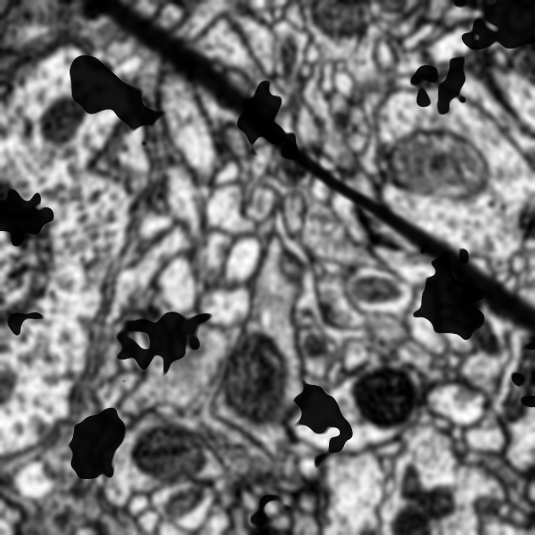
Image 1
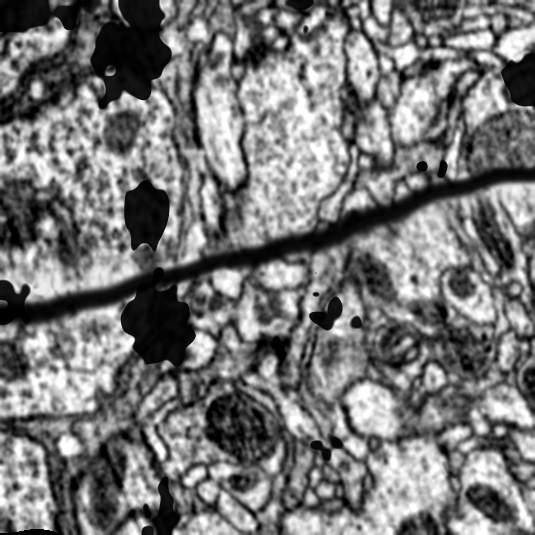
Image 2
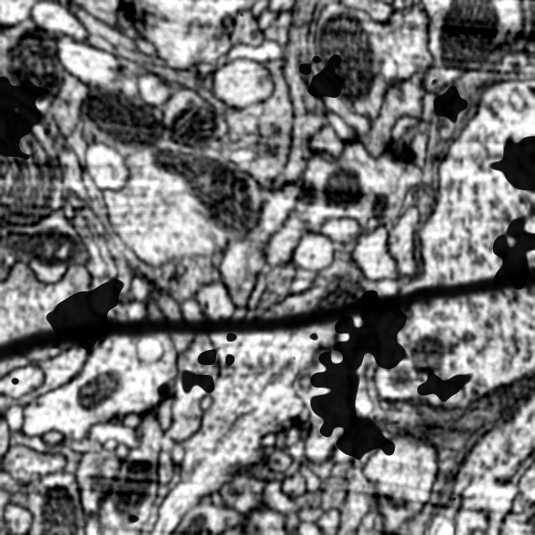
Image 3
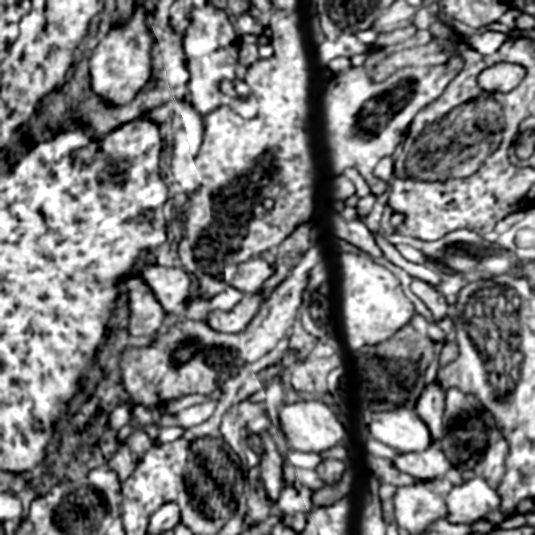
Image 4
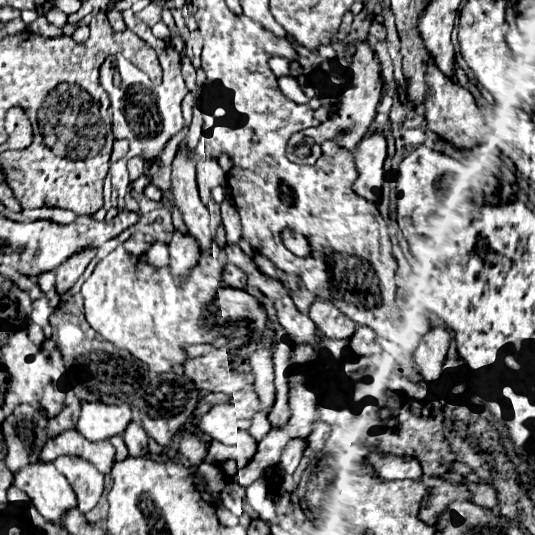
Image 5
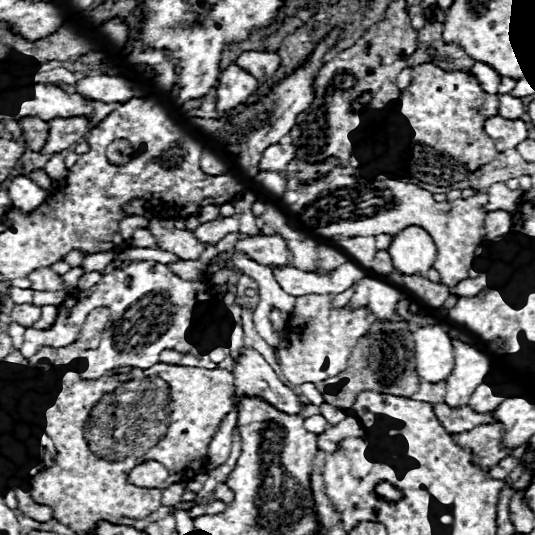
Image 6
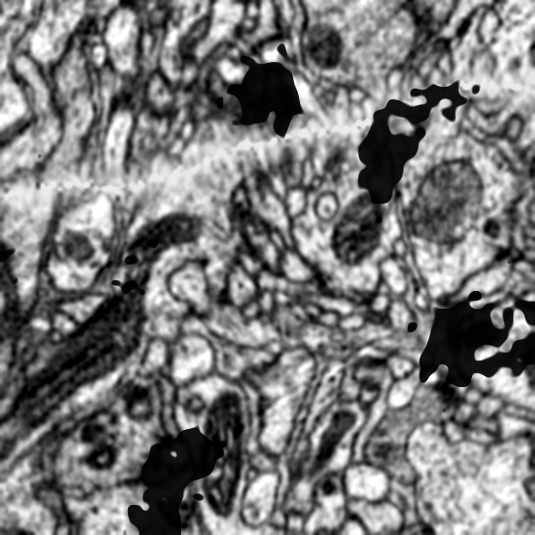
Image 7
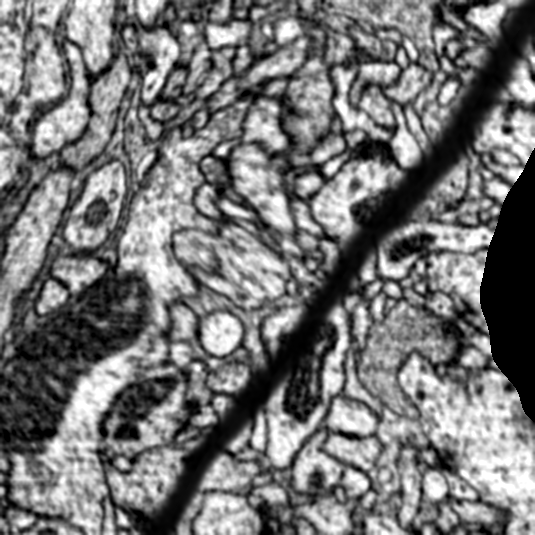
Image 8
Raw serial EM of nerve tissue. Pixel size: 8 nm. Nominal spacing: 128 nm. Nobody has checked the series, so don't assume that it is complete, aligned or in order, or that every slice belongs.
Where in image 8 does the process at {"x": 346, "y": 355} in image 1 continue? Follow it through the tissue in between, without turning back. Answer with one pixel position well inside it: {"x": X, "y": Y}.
{"x": 355, "y": 480}

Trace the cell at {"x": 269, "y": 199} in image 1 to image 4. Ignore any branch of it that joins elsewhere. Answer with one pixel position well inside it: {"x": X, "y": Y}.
{"x": 193, "y": 358}

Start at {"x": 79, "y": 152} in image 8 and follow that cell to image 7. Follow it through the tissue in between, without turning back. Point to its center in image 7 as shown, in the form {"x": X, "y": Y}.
{"x": 72, "y": 89}

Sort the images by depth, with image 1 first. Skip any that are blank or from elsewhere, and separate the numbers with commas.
1, 2, 3, 4, 5, 6, 7, 8

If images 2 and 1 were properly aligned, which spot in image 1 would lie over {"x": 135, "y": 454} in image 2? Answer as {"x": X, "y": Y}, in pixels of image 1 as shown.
{"x": 75, "y": 488}

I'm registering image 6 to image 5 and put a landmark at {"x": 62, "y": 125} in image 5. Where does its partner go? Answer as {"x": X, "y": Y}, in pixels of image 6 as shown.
{"x": 132, "y": 430}

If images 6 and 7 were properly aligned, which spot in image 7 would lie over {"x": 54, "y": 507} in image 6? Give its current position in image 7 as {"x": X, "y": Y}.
{"x": 532, "y": 131}

